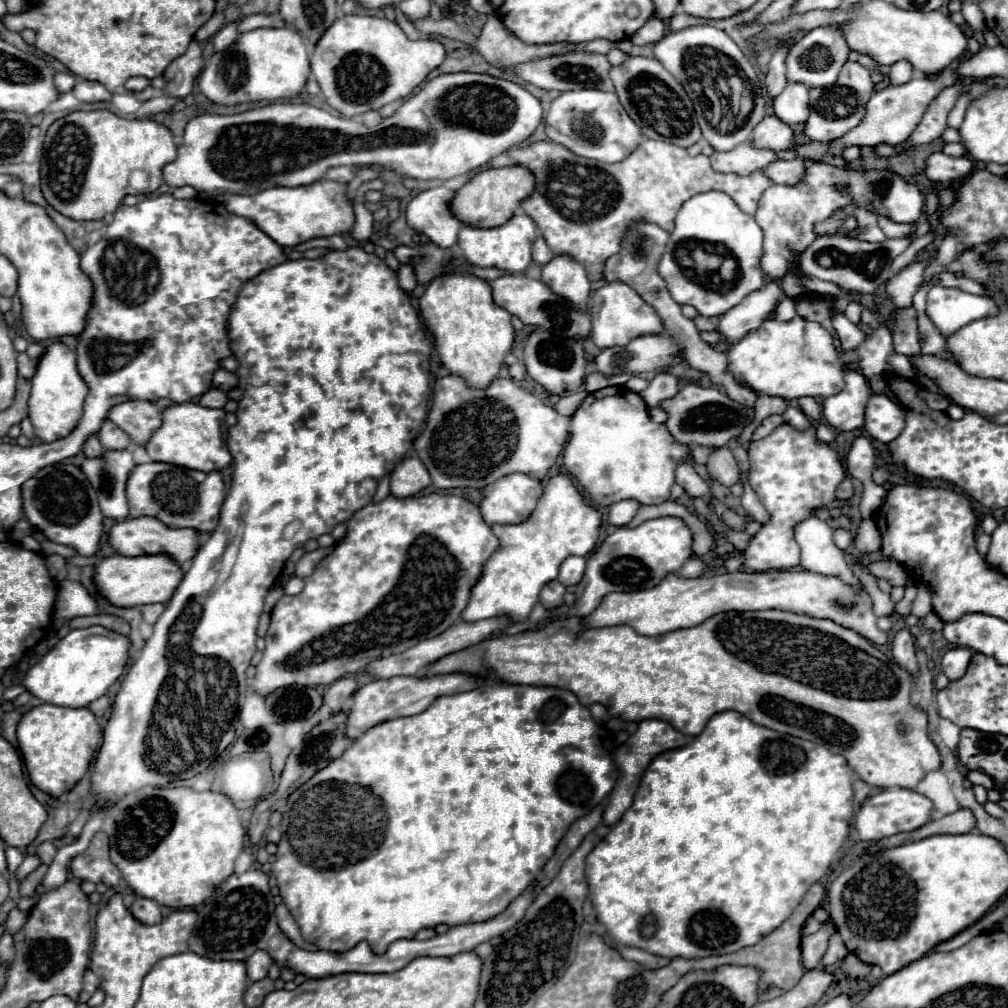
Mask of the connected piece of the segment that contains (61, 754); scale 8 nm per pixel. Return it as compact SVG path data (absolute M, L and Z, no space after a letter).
M43 703L23 715L17 726L18 748L35 787L59 797L73 789L87 773L93 753L103 741L101 727L89 709L69 709Z

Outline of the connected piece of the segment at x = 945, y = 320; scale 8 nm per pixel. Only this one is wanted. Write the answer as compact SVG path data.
M935 285L927 293L925 311L933 325L939 329L939 333L943 337L949 337L971 321L993 317L995 313L999 313L999 307L991 297L981 297L965 293L961 289L947 289Z

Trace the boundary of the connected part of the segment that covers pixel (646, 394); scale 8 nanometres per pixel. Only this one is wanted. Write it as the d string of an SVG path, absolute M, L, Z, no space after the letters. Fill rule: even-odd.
M663 371L663 373L657 373L657 375L651 379L649 387L641 393L641 397L645 399L645 403L647 403L649 407L657 407L663 399L673 397L677 391L679 391L679 381L677 381L677 377L671 375L671 373L667 373L667 371Z

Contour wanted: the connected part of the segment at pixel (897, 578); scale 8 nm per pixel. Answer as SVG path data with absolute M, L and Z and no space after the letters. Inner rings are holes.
M877 561L877 563L871 563L867 569L875 577L883 577L883 579L891 581L891 585L905 585L905 575L903 575L903 569L897 561L893 561L893 563Z

